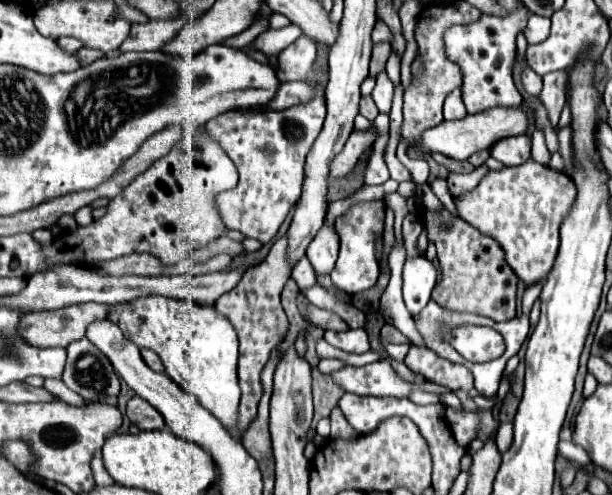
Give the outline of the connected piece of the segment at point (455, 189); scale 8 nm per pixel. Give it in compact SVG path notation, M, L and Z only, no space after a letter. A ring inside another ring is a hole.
M483 164L483 166L475 168L471 174L449 174L447 182L449 182L451 196L457 196L457 194L467 192L467 190L473 190L475 184L479 184L479 180L483 176L487 176L487 172L489 172L489 166Z

